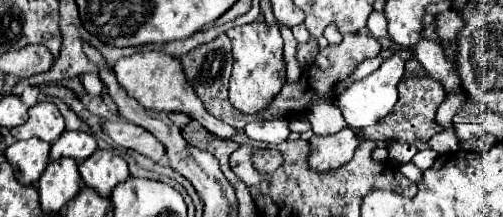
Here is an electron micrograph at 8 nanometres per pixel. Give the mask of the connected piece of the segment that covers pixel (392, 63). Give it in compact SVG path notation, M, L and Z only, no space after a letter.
M403 49L403 51L397 51L393 53L389 59L385 59L381 63L381 67L377 71L373 71L371 75L367 75L365 79L361 81L355 81L351 83L337 99L337 105L347 121L349 127L367 127L367 125L375 125L377 119L381 119L383 115L391 113L395 103L398 99L397 83L403 79L405 75L405 63L409 59L415 57L415 51L413 49Z

